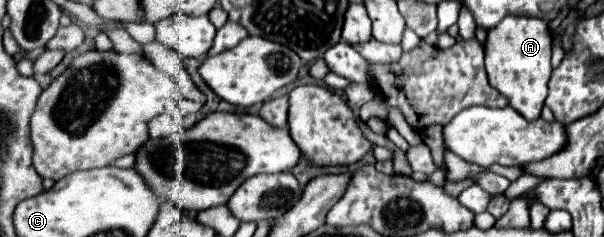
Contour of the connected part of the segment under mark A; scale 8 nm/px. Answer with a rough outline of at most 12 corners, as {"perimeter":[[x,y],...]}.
{"perimeter":[[505,16],[485,68],[513,110],[541,116],[551,78],[545,20]]}

